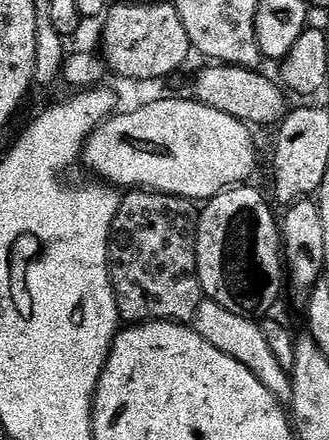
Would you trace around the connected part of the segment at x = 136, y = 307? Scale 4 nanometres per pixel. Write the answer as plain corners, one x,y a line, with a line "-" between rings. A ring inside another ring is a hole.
129,190
124,193
119,214
113,223
111,275
117,293
119,316
126,325
145,324
148,320
189,322
196,317
203,299
197,273
197,226
199,208
182,196
152,190

